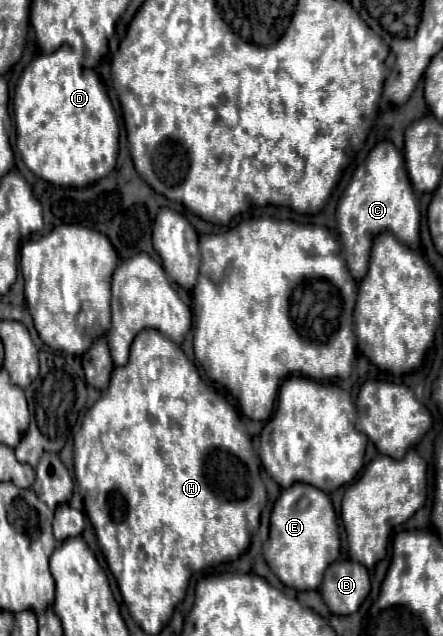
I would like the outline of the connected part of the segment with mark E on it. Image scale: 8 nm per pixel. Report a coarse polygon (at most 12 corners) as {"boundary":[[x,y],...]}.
{"boundary":[[281,491],[263,557],[283,585],[317,589],[339,557],[327,493]]}

